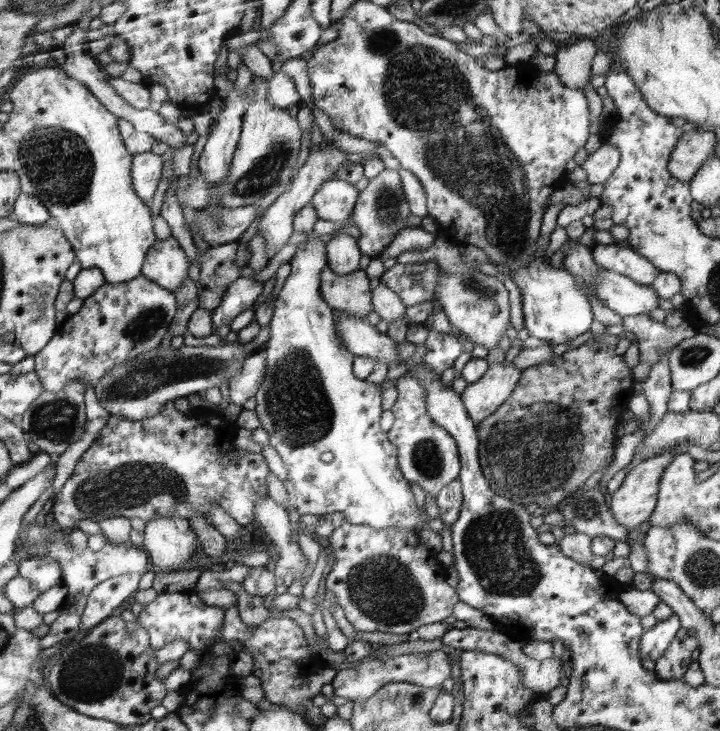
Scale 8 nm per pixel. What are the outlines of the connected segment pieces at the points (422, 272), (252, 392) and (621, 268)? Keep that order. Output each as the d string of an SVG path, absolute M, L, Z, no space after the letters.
M433 262L422 264L398 264L385 270L380 278L382 284L402 298L406 306L416 306L433 301L434 290L439 280L439 265Z
M262 352L248 355L242 363L242 371L234 375L229 382L230 402L243 405L246 400L256 396L266 373L266 356Z
M616 242L611 244L597 243L591 250L594 263L598 267L617 271L636 283L651 286L659 271L634 250L617 246Z

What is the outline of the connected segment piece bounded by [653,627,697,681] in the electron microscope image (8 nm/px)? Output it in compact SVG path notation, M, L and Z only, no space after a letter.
M681 627L674 640L654 664L654 672L663 680L679 680L692 664L692 652L697 648L693 633Z

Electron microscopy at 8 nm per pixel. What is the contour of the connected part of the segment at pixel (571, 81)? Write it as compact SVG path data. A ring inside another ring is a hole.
M580 39L564 45L555 43L556 66L554 73L567 87L584 89L589 84L592 74L592 60L598 50L594 39Z

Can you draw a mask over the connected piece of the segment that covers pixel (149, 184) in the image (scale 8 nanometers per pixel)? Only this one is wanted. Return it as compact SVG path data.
M151 151L133 154L133 187L142 200L148 202L156 192L161 178L163 155Z

